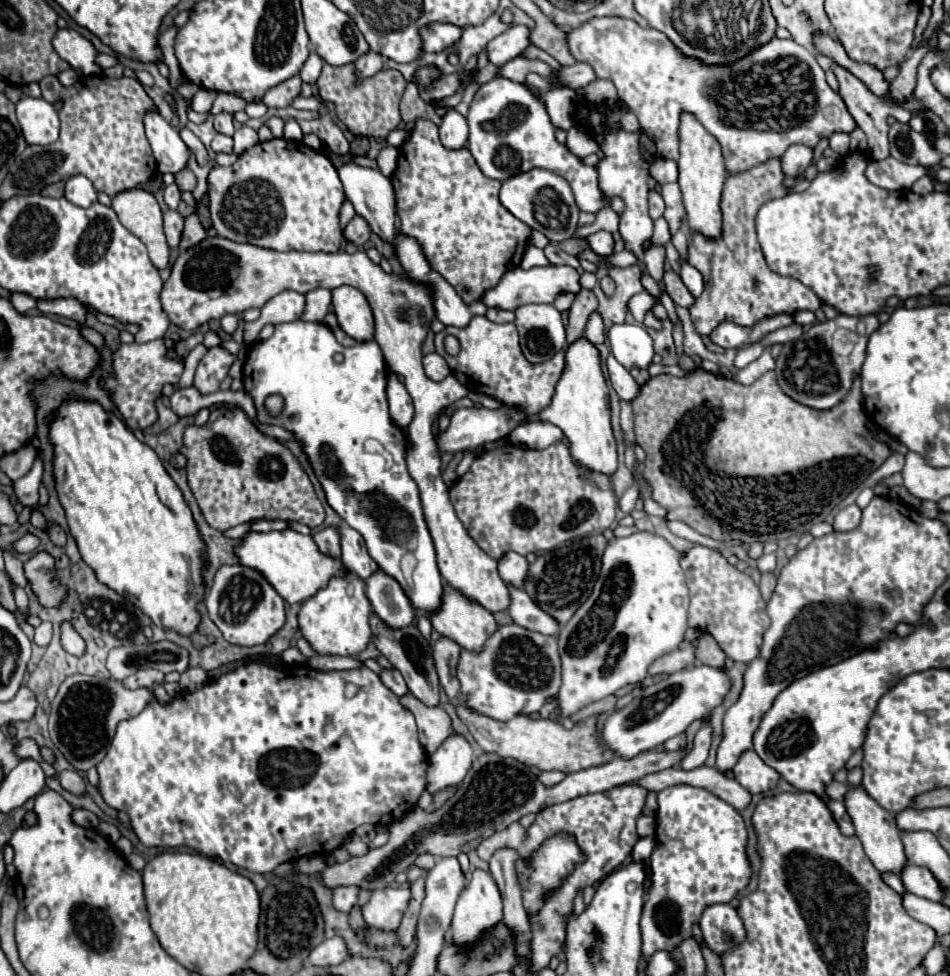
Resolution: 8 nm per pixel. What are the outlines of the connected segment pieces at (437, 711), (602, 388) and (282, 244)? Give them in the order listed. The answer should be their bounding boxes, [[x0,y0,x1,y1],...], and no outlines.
[[400,694,454,756],[526,338,616,478],[208,138,346,252]]

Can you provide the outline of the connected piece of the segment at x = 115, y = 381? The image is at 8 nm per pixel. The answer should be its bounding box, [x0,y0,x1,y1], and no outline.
[104,340,184,430]

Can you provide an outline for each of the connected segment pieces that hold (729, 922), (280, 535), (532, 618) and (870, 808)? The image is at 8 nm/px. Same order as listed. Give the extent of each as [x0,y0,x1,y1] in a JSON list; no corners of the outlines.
[[700,904,744,954],[236,528,346,604],[508,588,560,636],[844,786,908,874]]

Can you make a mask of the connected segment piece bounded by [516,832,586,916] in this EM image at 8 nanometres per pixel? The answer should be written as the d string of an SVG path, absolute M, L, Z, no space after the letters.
M558 832L550 838L546 838L540 844L540 848L532 852L528 862L518 858L516 872L518 872L518 886L522 888L522 900L524 900L526 914L536 916L540 912L540 908L544 906L546 896L554 890L558 890L564 884L564 880L570 876L570 872L574 872L574 868L584 862L586 862L586 854L582 852L582 848L578 848L578 842L568 832Z

